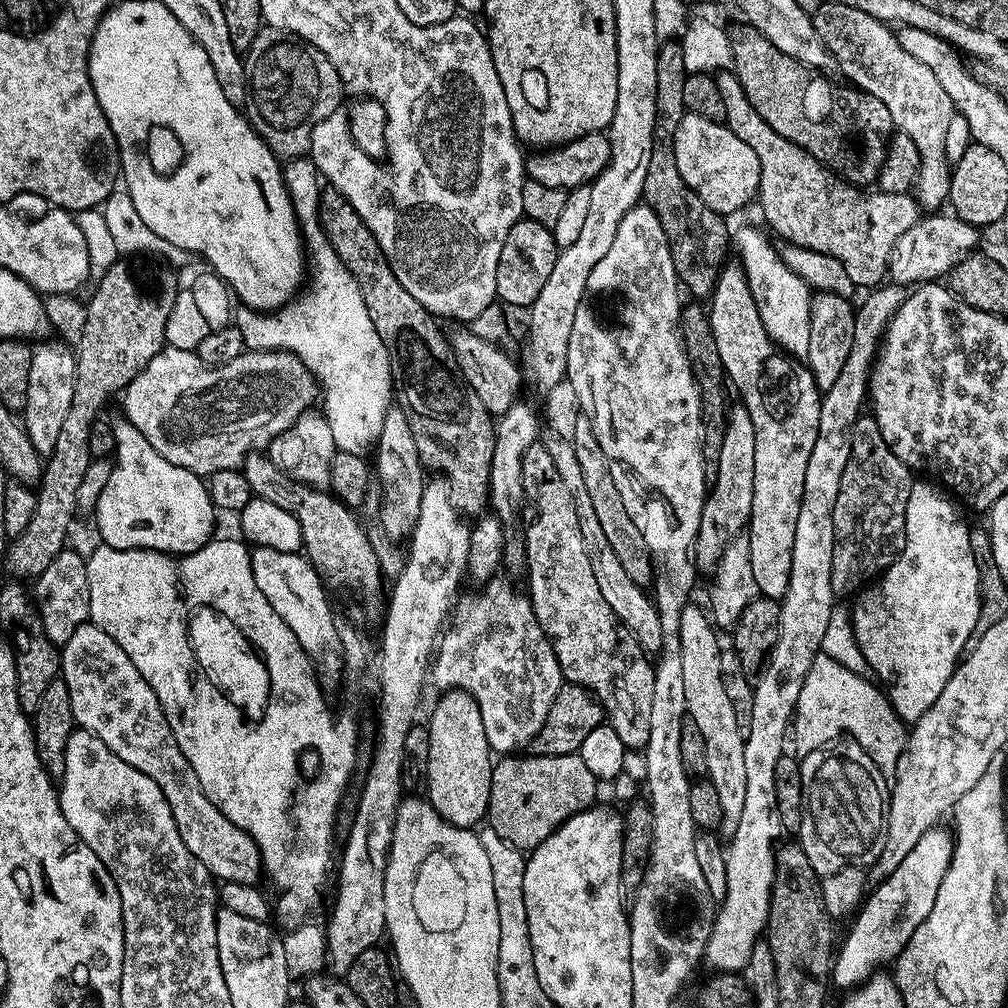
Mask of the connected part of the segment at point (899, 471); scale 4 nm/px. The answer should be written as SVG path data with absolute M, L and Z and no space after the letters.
M861 414L854 422L850 462L846 462L846 470L842 470L842 486L838 486L838 502L834 502L834 562L830 566L830 582L837 597L859 593L902 554L906 542L906 502L913 483L913 469L906 467L898 454L890 450L886 438L882 438L882 430L878 430L876 417Z

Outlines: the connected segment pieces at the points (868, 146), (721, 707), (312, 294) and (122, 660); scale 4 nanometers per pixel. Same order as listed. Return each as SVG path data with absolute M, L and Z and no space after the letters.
M744 22L741 25L741 28L731 29L730 32L732 68L744 88L746 98L750 98L750 106L754 106L760 117L774 130L778 130L782 138L790 138L790 142L802 146L802 150L818 158L818 162L825 164L840 179L857 186L875 185L880 179L880 171L888 153L888 141L894 135L890 110L886 110L885 104L878 102L874 94L861 92L852 86L832 89L823 71L806 67L802 62L790 58L790 54L782 54L774 42L767 40L751 24Z
M690 602L683 608L679 618L679 653L682 657L682 684L685 687L688 715L698 724L699 730L706 742L707 779L718 790L718 798L722 802L722 820L719 831L724 836L731 838L734 830L738 830L738 818L742 818L742 805L746 802L746 762L744 761L744 739L738 734L737 719L734 716L734 707L726 695L722 684L721 663L719 662L722 644L719 644L717 631L713 626L709 615L698 608L694 602Z
M295 156L293 160L283 161L282 167L284 183L288 186L296 219L300 221L304 243L310 253L310 275L303 291L283 308L265 314L254 308L241 307L235 313L234 325L241 331L245 349L294 353L316 377L322 404L324 400L322 415L329 422L336 451L367 457L382 434L386 410L394 404L392 357L382 338L378 338L378 330L366 310L356 276L350 274L342 258L338 258L320 224L321 174L312 157Z
M91 622L83 624L78 626L78 630L74 630L70 642L60 648L60 676L70 690L70 706L74 710L77 725L83 731L102 738L102 742L106 742L106 746L110 746L110 750L118 754L118 758L122 758L122 762L134 766L134 770L142 770L142 774L158 782L158 790L162 790L170 806L174 826L178 828L182 842L186 842L186 850L190 850L190 854L194 854L194 858L198 858L198 862L202 862L202 866L206 866L206 870L217 881L256 884L259 876L262 876L260 847L241 828L234 826L234 822L230 822L218 810L218 806L210 802L210 798L206 798L190 762L186 762L170 730L170 722L166 722L166 714L154 690L146 682L146 678L138 674L138 666L130 662L126 650L122 650L122 646L118 646L118 642L114 642L114 638L106 634L106 630Z

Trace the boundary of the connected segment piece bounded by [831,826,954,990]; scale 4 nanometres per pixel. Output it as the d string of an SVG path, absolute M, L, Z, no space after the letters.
M935 826L922 835L918 844L914 846L910 854L899 863L898 868L894 870L889 877L882 883L873 887L867 893L866 899L861 903L858 911L851 917L852 929L844 936L844 941L839 941L838 947L834 952L834 959L831 962L831 987L844 988L851 990L860 987L870 977L874 975L883 964L891 965L899 956L900 951L914 938L914 930L926 922L926 914L934 906L934 898L938 898L938 886L942 886L942 878L946 878L946 870L952 861L952 845L954 836L951 831L948 832L943 826Z

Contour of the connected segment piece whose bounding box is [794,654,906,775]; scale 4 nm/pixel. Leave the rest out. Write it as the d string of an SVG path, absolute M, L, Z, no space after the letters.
M823 654L814 658L810 674L806 674L802 694L796 703L794 732L795 728L796 748L800 751L796 752L801 757L847 734L858 746L862 746L862 750L866 750L866 754L870 754L870 758L874 758L882 774L895 774L895 766L906 739L905 721L893 710L887 695L867 675L852 673Z

